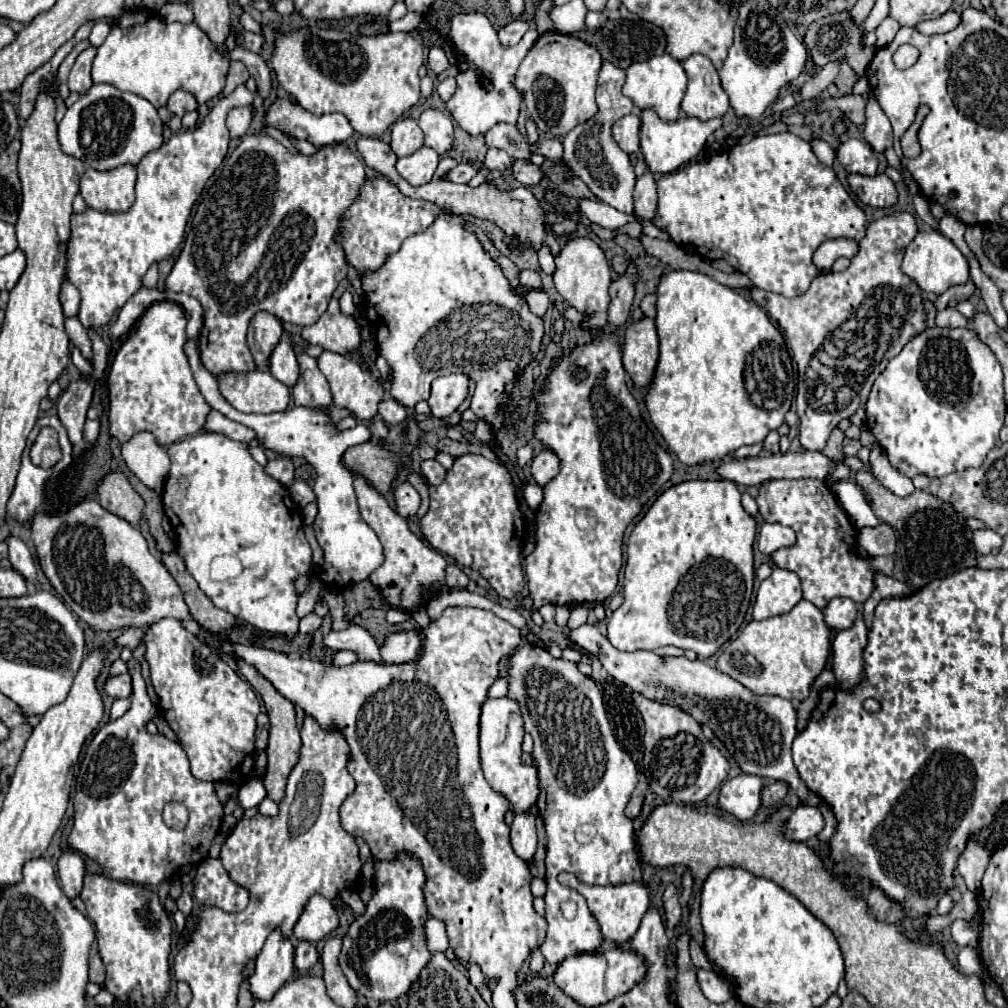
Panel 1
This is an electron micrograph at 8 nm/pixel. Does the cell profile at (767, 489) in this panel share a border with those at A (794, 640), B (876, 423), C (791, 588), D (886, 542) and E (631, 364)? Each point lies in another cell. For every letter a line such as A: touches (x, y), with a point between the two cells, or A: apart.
A: touches (812, 603)
B: apart
C: touches (794, 573)
D: touches (879, 555)
E: apart

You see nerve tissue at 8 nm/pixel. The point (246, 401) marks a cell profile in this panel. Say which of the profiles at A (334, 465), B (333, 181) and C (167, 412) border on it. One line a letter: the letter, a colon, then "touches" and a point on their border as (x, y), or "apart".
A: touches (249, 413)
B: touches (241, 371)
C: apart

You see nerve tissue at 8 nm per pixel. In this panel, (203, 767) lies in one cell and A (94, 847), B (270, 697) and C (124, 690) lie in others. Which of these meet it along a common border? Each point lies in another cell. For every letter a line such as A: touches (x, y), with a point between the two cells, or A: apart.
A: touches (190, 766)
B: touches (252, 688)
C: apart

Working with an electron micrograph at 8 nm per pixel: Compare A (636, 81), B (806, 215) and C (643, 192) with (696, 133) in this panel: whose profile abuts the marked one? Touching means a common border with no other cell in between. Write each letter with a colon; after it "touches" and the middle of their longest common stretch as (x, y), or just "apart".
A: touches (659, 115)
B: touches (676, 168)
C: touches (651, 171)

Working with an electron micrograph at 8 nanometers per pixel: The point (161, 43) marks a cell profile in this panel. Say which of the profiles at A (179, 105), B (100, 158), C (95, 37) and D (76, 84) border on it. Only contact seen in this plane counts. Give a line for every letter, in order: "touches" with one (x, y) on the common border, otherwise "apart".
A: touches (186, 91)
B: touches (129, 91)
C: touches (106, 36)
D: touches (91, 67)

